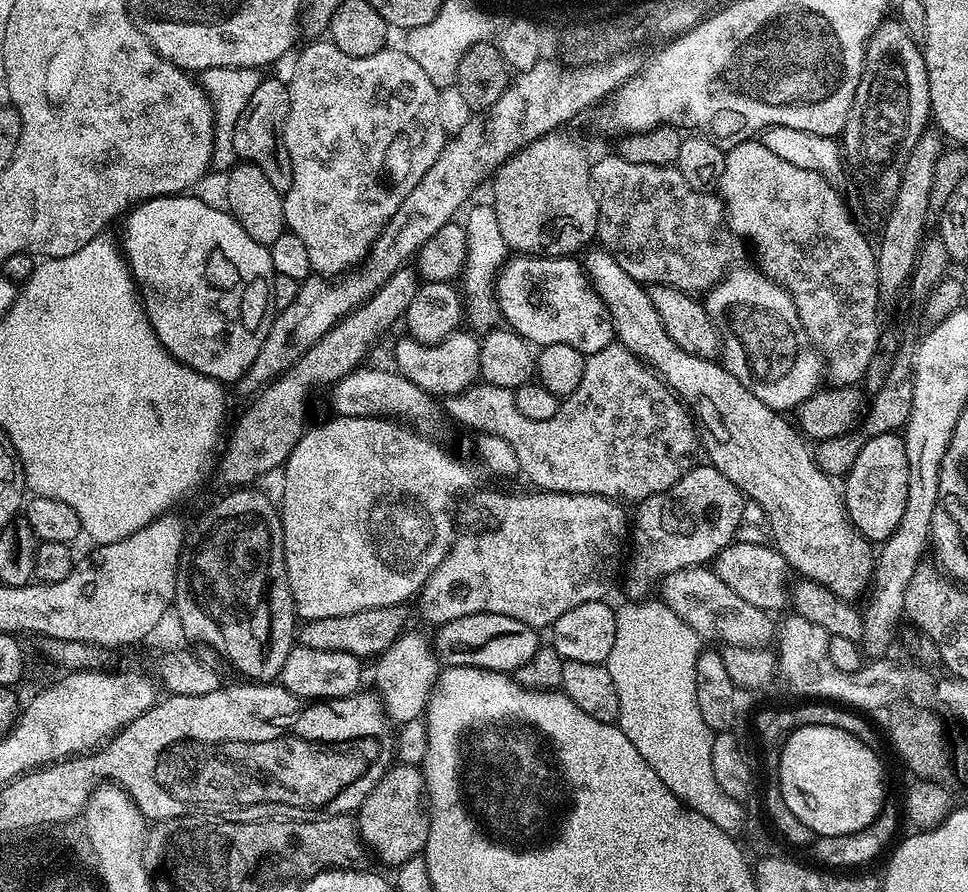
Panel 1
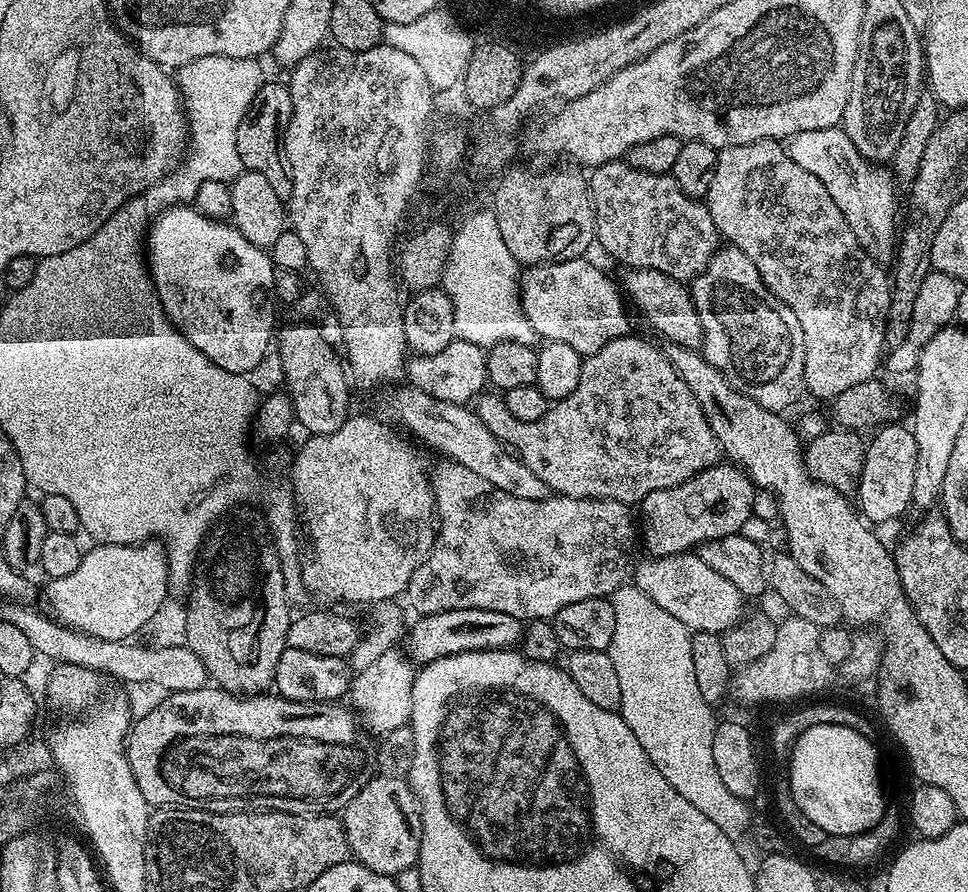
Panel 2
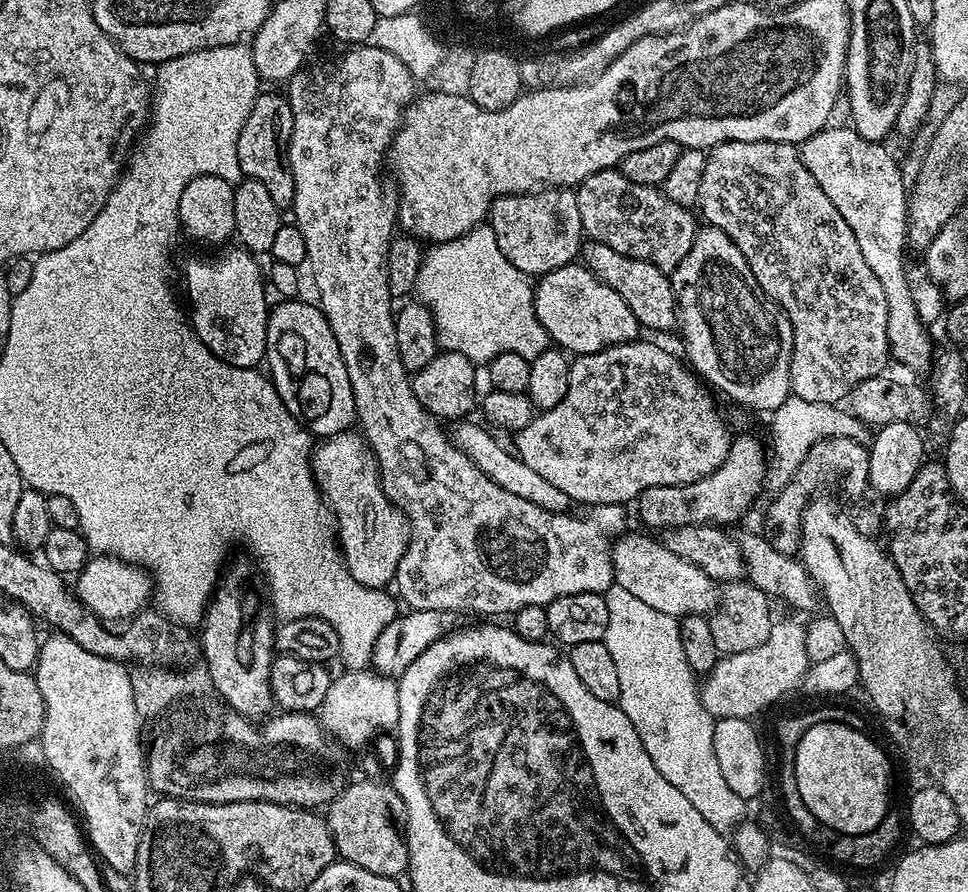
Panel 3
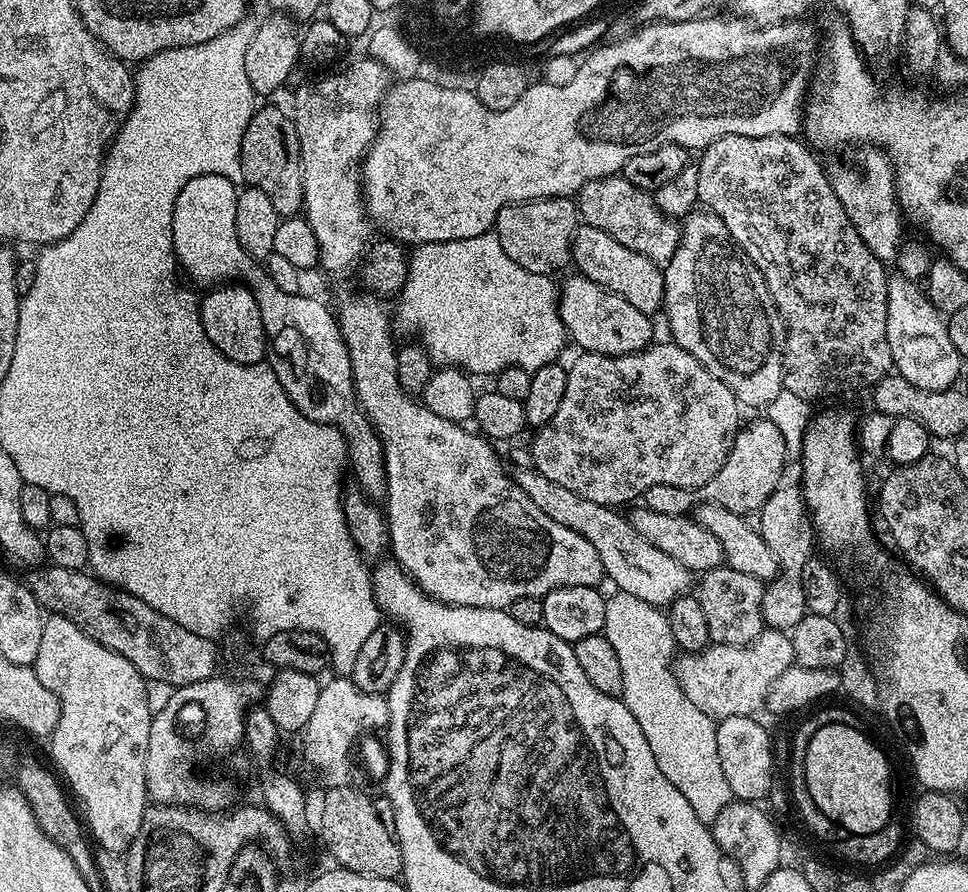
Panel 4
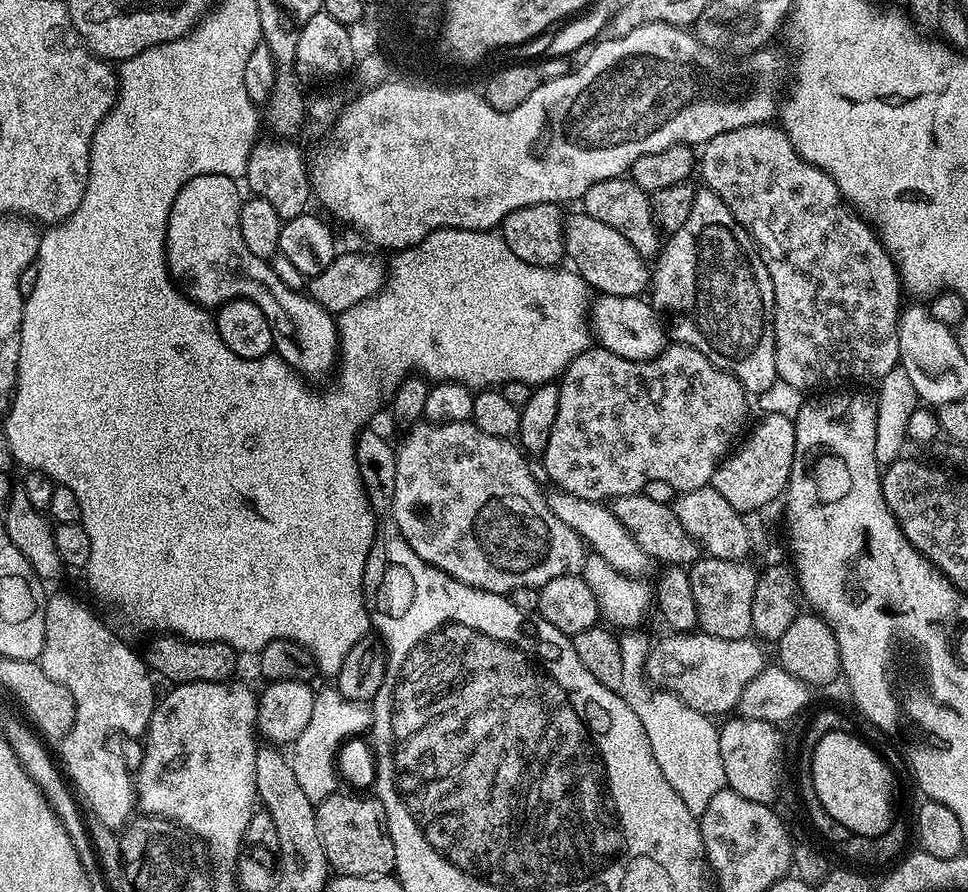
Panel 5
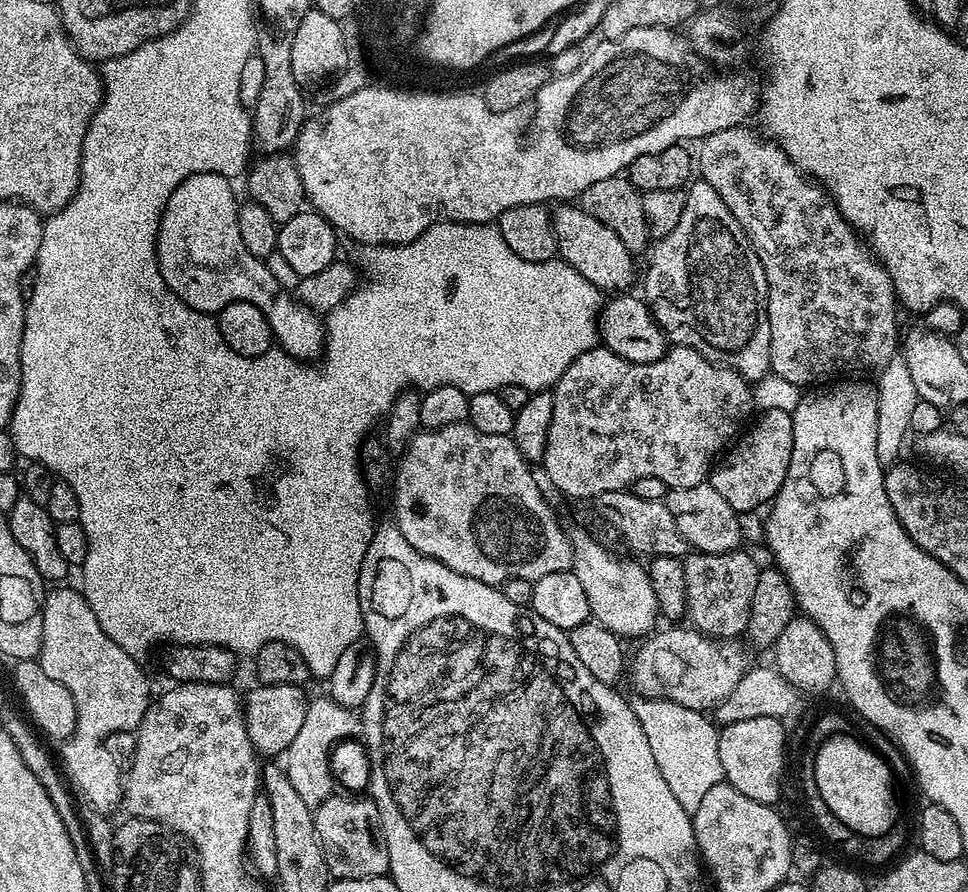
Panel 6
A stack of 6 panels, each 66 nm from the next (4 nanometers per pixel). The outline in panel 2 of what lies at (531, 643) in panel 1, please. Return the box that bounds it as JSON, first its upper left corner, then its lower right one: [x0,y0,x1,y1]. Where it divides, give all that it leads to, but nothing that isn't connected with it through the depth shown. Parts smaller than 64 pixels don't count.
[406,608,525,666]

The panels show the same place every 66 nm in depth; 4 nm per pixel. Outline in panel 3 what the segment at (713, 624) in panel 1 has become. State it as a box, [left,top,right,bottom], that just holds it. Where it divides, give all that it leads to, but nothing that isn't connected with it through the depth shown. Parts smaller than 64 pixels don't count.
[612,531,721,618]

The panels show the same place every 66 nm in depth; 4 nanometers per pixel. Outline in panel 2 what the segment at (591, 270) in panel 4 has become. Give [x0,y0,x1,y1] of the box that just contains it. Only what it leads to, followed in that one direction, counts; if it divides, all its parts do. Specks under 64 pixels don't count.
[623,268,704,349]

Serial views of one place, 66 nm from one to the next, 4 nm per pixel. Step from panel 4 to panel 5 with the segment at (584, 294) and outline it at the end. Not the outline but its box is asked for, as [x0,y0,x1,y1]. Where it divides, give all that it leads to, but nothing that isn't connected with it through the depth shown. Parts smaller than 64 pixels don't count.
[590,294,666,360]

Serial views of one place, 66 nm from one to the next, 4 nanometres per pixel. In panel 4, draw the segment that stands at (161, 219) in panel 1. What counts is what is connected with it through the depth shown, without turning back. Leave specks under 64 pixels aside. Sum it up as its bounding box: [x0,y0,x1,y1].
[199,282,266,363]

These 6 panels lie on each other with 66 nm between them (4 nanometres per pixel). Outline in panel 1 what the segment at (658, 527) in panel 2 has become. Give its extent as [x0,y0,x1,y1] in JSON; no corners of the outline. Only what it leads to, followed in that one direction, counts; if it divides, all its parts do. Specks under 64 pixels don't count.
[628,462,746,597]

